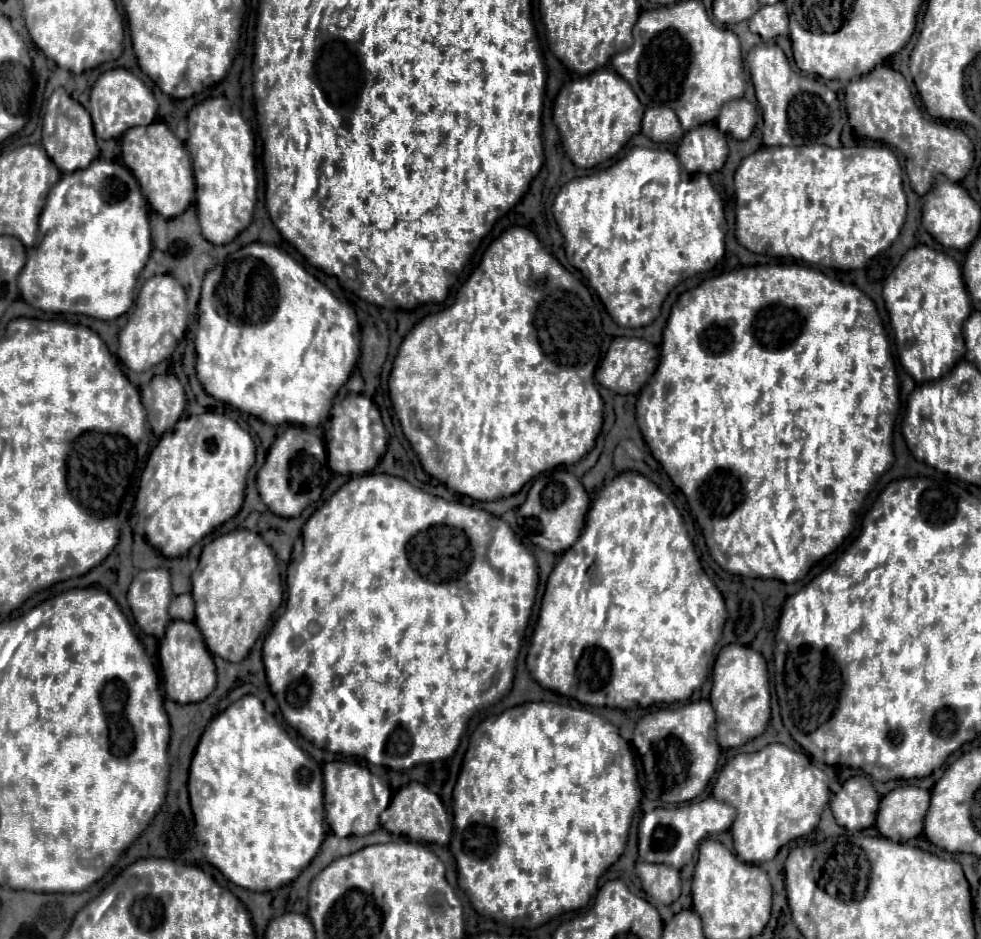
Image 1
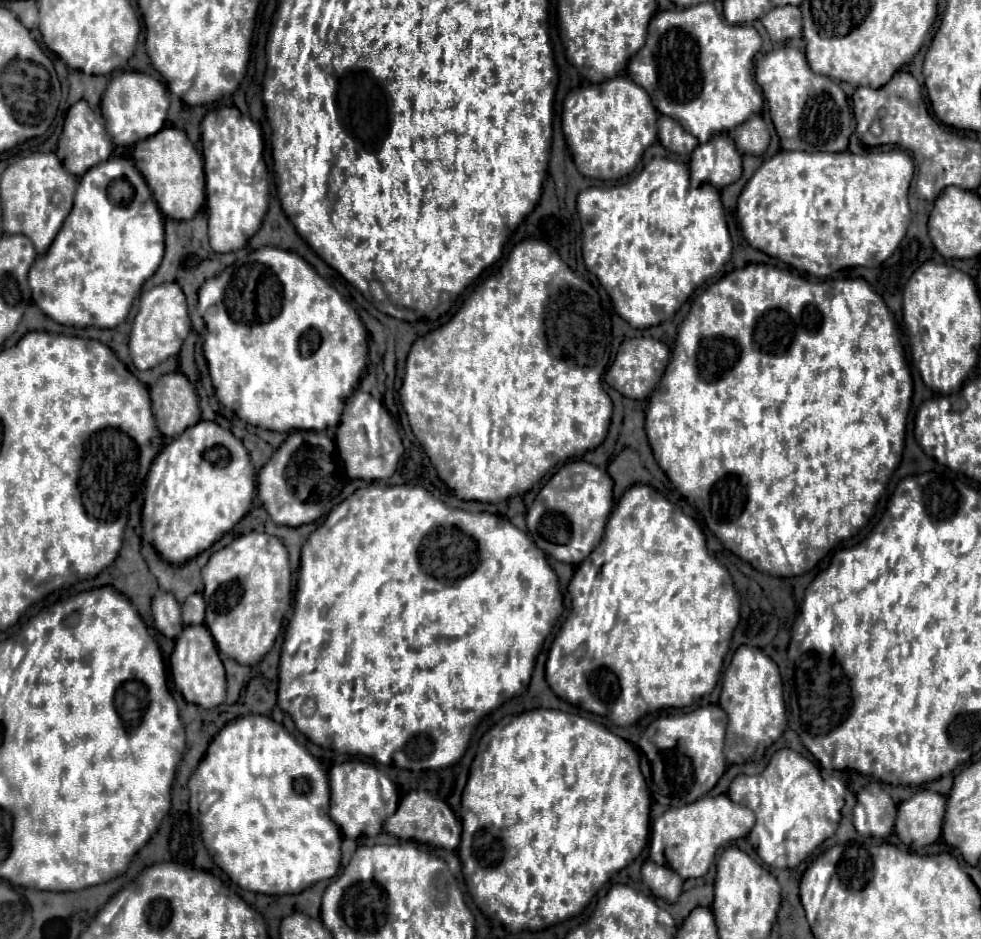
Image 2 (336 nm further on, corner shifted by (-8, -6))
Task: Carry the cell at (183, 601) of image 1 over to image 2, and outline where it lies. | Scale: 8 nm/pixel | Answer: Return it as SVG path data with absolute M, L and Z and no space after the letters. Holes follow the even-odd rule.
M190 595L182 603L182 621L184 625L200 625L204 623L204 599L202 595Z

